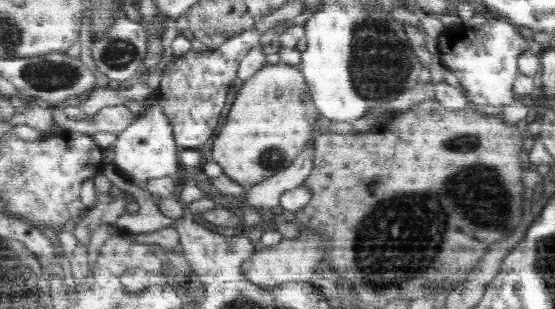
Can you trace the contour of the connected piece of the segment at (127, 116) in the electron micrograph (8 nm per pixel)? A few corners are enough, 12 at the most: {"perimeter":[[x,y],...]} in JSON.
{"perimeter":[[123,104],[106,106],[92,119],[71,119],[52,107],[54,124],[89,135],[118,136],[136,118]]}

